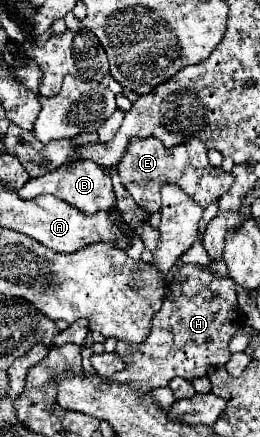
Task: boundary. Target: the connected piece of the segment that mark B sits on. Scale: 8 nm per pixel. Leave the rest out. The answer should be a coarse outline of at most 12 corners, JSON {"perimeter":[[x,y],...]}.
{"perimeter":[[69,162],[17,192],[23,200],[53,194],[81,212],[115,208],[105,170]]}

